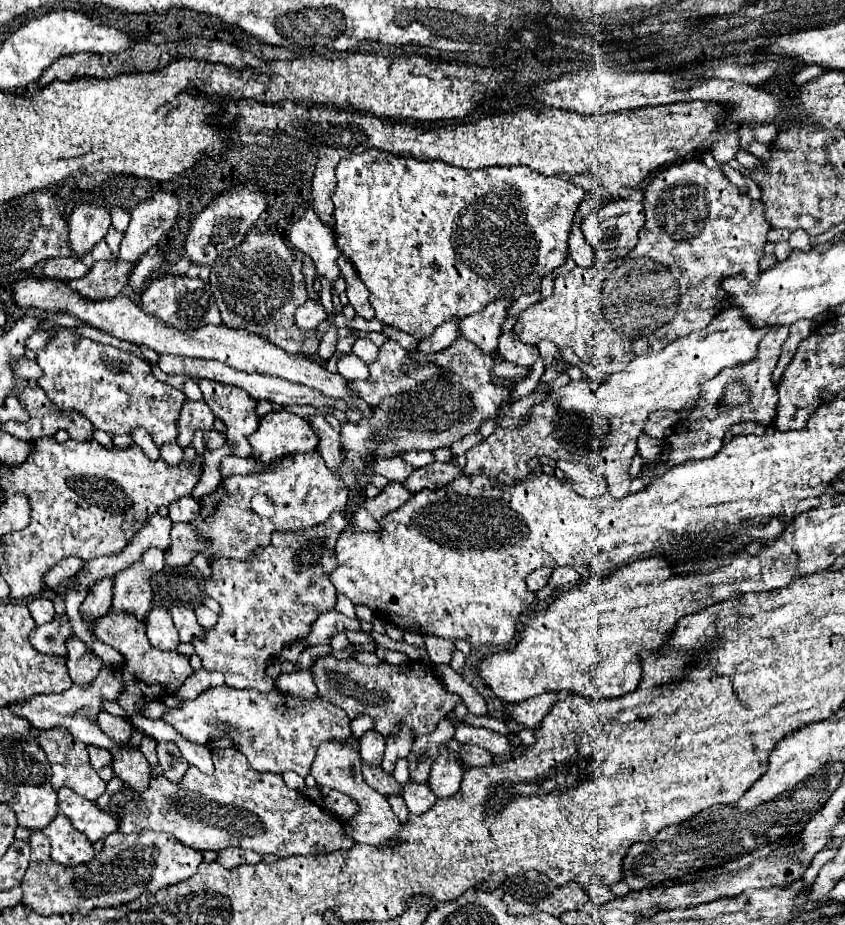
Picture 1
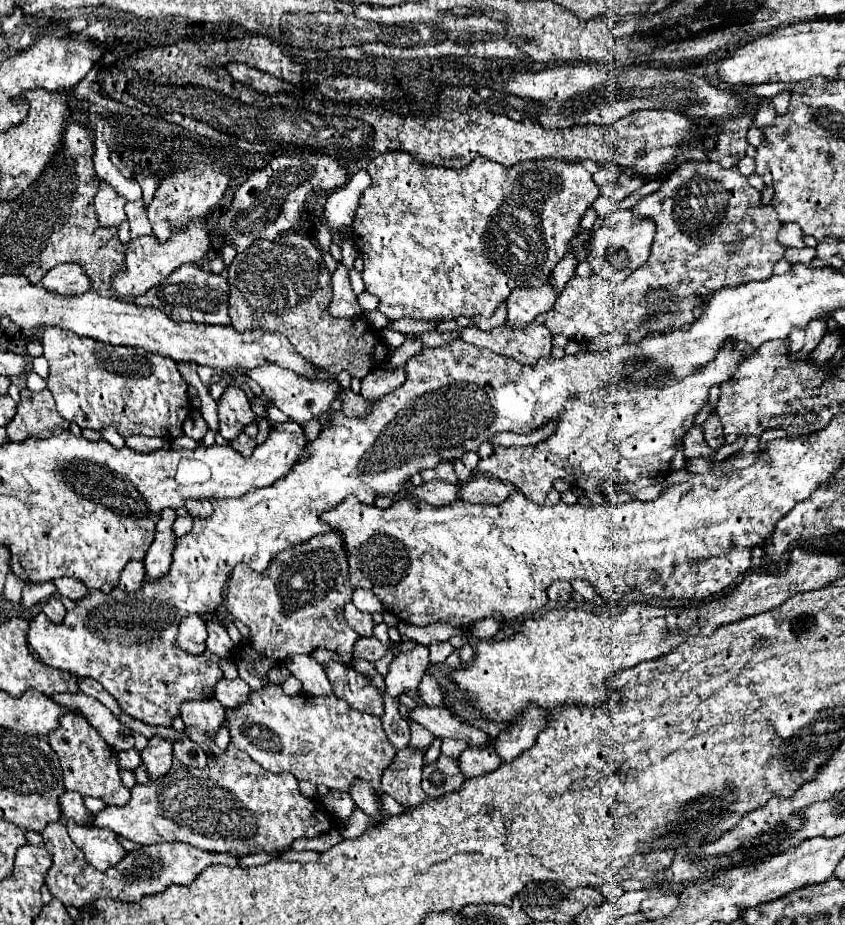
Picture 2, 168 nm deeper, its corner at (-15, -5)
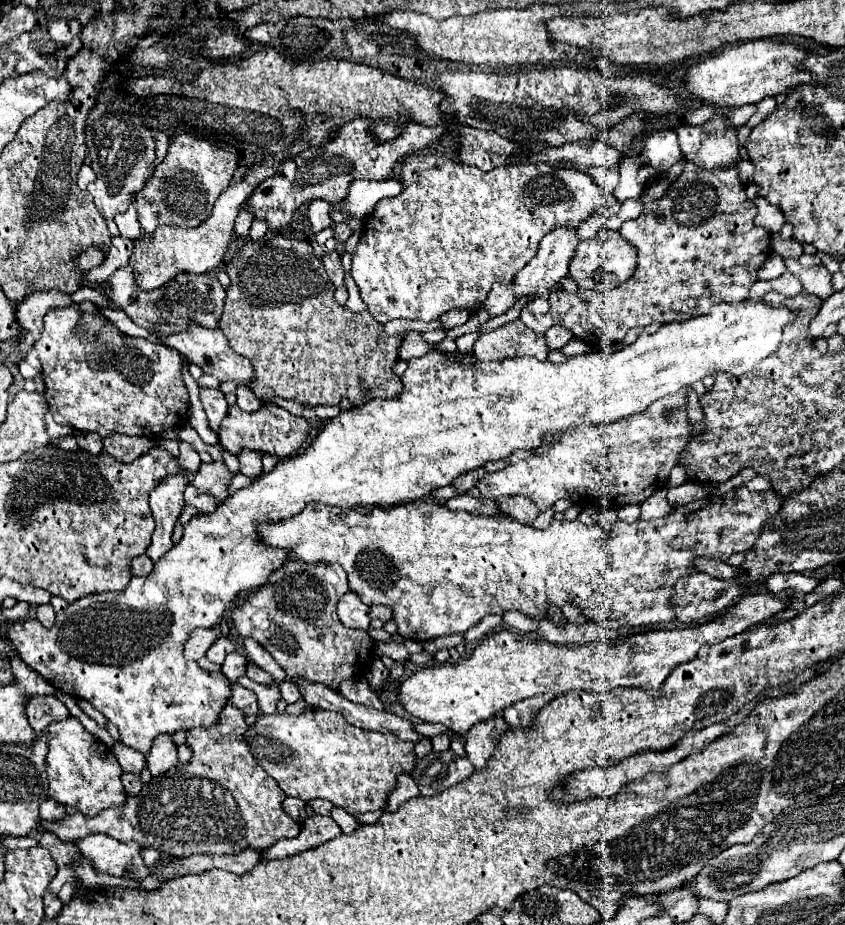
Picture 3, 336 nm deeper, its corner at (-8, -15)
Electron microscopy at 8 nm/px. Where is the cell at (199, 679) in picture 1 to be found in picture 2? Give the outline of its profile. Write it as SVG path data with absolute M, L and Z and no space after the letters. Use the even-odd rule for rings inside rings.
M221 678L217 682L217 686L215 686L215 698L225 708L237 708L239 704L243 704L243 702L249 700L249 694L251 694L251 688L241 678L235 678L235 680Z

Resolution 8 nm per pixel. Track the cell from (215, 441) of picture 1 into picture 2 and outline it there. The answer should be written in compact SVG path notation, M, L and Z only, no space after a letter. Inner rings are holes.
M241 432L233 442L229 442L229 444L231 444L241 456L245 456L245 458L249 458L249 456L253 454L255 446L257 446L257 444L255 444L255 438L249 438L249 436L243 434L243 432Z

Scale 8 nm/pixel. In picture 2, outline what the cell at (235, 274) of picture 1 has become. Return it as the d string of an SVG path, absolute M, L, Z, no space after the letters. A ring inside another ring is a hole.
M287 232L277 236L275 240L257 240L245 252L237 254L235 260L227 268L229 282L229 318L231 326L237 332L245 330L269 330L281 332L295 350L317 368L319 380L331 380L341 370L347 370L353 378L363 380L371 370L381 366L389 358L389 348L381 336L381 332L367 322L365 316L359 318L333 318L327 308L333 298L331 290L331 272L327 270L321 250L303 234Z

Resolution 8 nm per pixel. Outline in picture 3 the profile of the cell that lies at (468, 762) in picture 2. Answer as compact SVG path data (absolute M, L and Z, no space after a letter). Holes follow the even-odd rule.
M498 714L496 718L484 724L476 724L476 728L472 728L472 732L466 734L466 744L464 744L466 758L472 762L476 770L484 768L484 764L494 756L498 738L504 734L504 730L506 722Z

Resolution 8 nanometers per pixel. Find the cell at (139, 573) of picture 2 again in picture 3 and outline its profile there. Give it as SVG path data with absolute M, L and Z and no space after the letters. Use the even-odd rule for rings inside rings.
M136 556L134 560L132 560L132 576L148 576L150 572L152 572L152 562L150 562L150 558L148 556Z

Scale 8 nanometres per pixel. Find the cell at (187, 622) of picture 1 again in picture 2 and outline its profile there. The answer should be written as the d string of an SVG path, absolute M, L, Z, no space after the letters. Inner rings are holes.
M207 622L207 650L211 650L213 654L217 654L219 658L229 658L235 652L235 646L225 630L225 626L215 624L215 622Z

